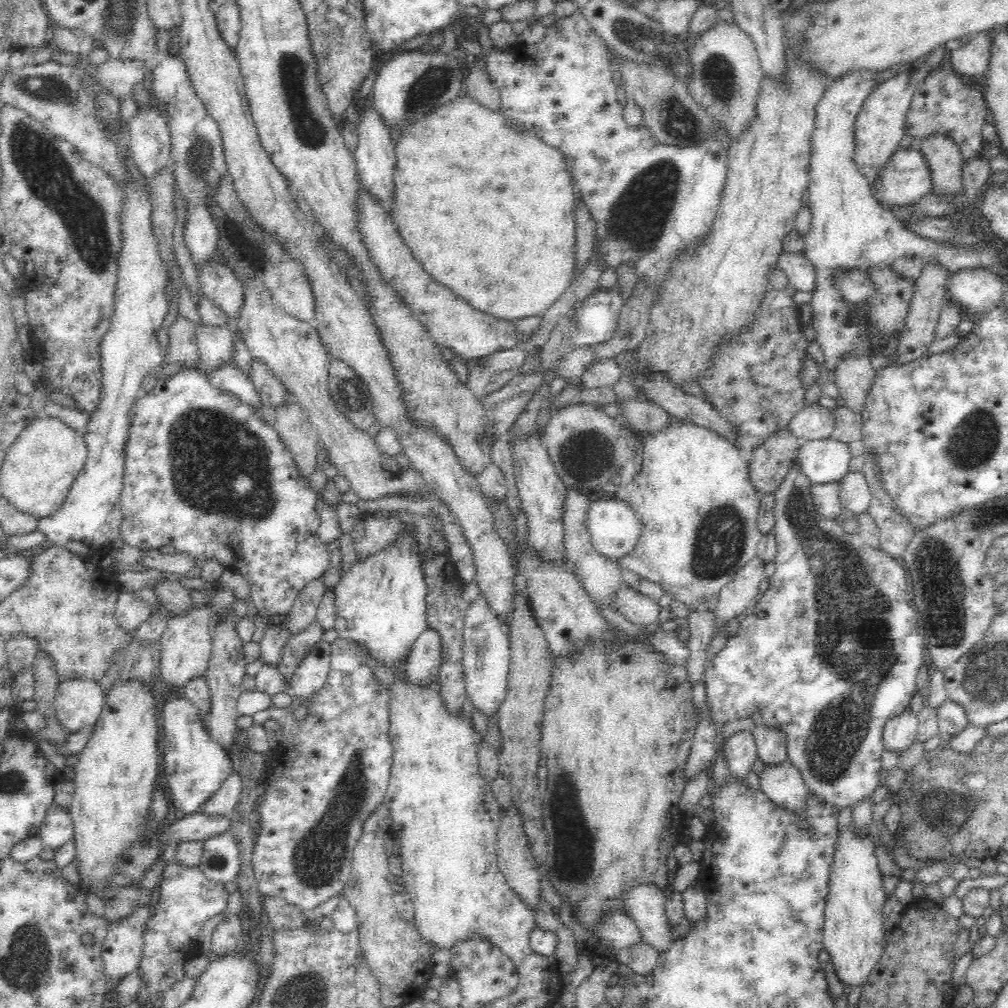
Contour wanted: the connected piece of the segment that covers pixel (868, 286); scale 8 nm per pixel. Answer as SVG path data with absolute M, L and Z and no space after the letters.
M842 268L831 274L831 283L838 295L847 303L860 303L874 294L874 287L864 271L858 268Z

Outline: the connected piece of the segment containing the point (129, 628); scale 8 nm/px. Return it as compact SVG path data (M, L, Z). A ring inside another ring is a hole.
M120 592L114 611L116 626L130 638L136 639L140 624L152 614L148 603L136 597L134 592Z

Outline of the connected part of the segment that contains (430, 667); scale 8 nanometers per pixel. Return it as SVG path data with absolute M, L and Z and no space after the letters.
M428 626L412 643L404 669L410 681L423 685L438 678L442 662L440 632Z

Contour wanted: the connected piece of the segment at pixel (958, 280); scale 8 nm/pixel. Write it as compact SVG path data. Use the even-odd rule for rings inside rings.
M962 268L952 274L947 295L960 306L981 314L1002 303L1003 286L989 269Z

